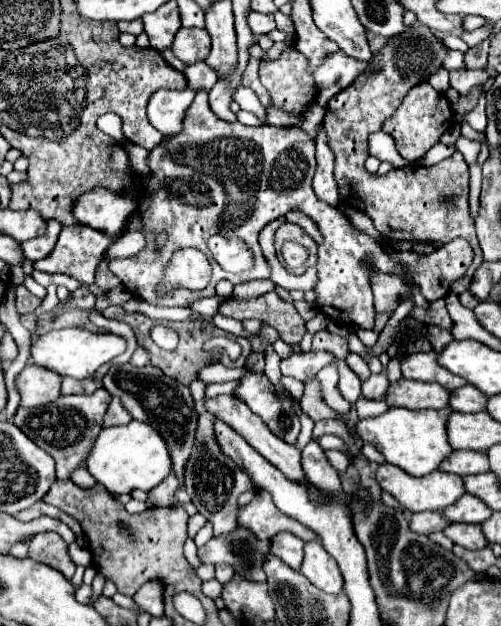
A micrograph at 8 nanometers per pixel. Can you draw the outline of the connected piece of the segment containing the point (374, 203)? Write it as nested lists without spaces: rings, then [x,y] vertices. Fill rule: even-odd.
[[[414,23],[406,27],[398,37],[390,37],[386,45],[374,55],[372,69],[366,69],[362,77],[358,77],[350,87],[342,89],[336,97],[326,105],[324,129],[328,135],[328,143],[336,155],[336,181],[340,187],[340,197],[344,203],[364,211],[374,221],[376,229],[390,241],[430,241],[430,243],[448,243],[456,237],[464,237],[470,241],[474,251],[474,261],[464,275],[462,281],[452,283],[450,291],[460,295],[470,291],[472,273],[480,267],[482,251],[478,247],[474,217],[470,217],[468,205],[468,165],[460,151],[452,157],[432,165],[432,167],[410,165],[400,169],[392,169],[384,177],[374,177],[366,171],[364,161],[368,157],[368,135],[380,131],[382,121],[388,119],[404,95],[416,87],[418,83],[428,81],[446,57],[448,47],[434,35],[434,31],[422,23]],[[396,231],[406,231],[410,235],[392,235]]]

